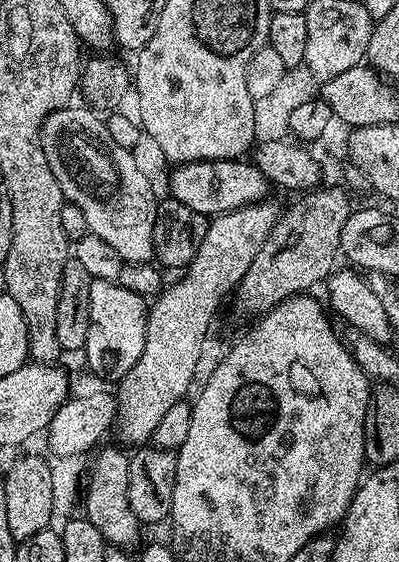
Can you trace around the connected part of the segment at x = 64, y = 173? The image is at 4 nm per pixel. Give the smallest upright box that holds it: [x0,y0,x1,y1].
[41,105,158,264]

